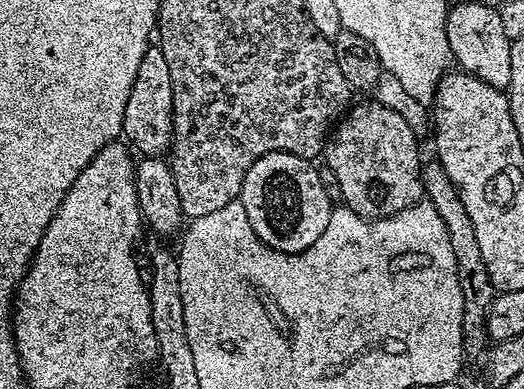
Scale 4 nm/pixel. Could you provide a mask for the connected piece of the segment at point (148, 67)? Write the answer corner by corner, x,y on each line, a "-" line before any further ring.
150,47
143,55
143,63
139,63
139,73
135,75
135,83
131,83
131,95
127,95
127,107
123,107
123,127
121,131
124,140
141,157
160,157
168,150
172,142
173,96
171,95
171,71
167,67
167,59
163,56
160,47

